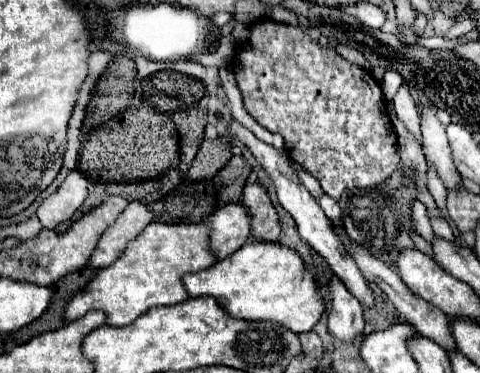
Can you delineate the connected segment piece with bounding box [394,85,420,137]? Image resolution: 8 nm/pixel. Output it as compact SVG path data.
M400 85L398 95L394 97L394 109L398 119L412 131L418 133L420 137L420 119L418 119L418 107L414 103L414 99L410 97L410 91L406 85Z

